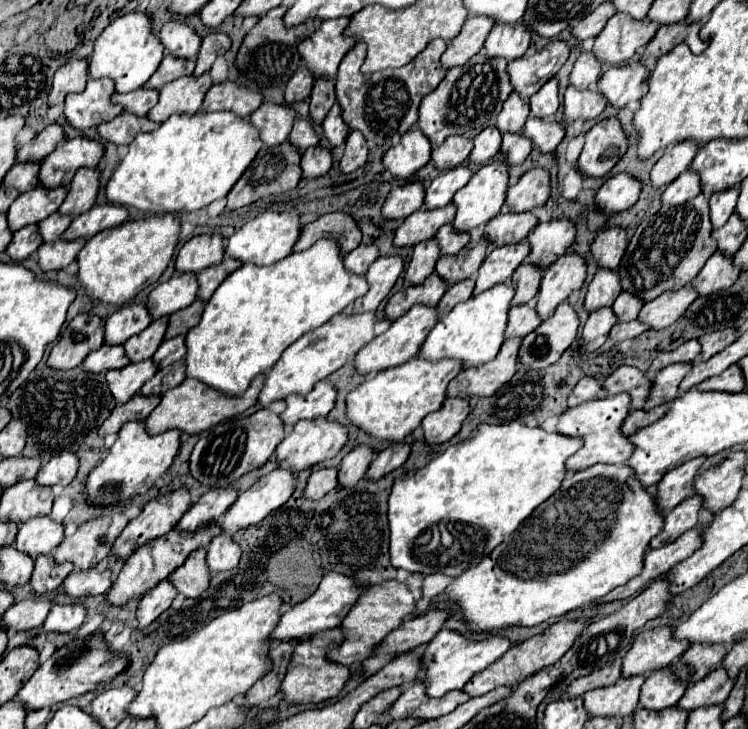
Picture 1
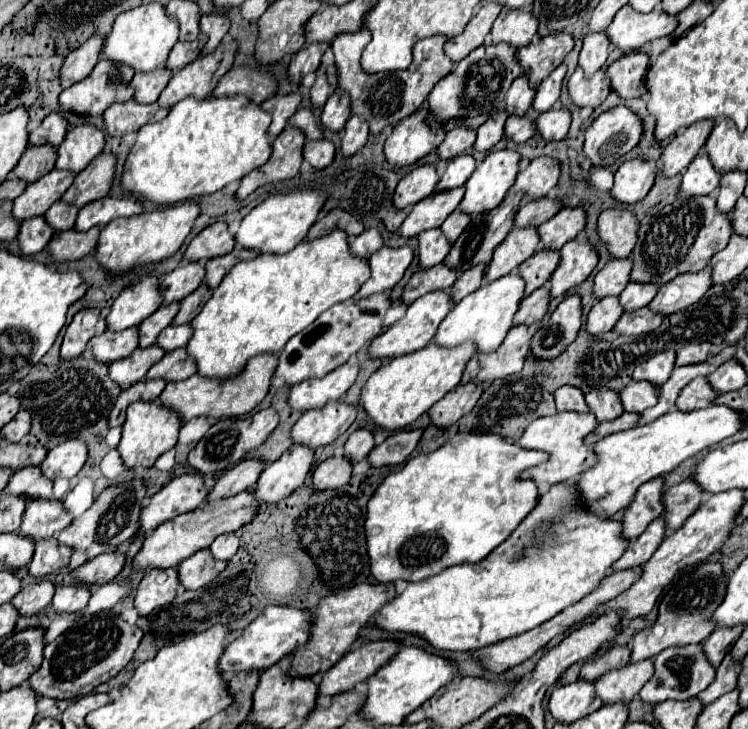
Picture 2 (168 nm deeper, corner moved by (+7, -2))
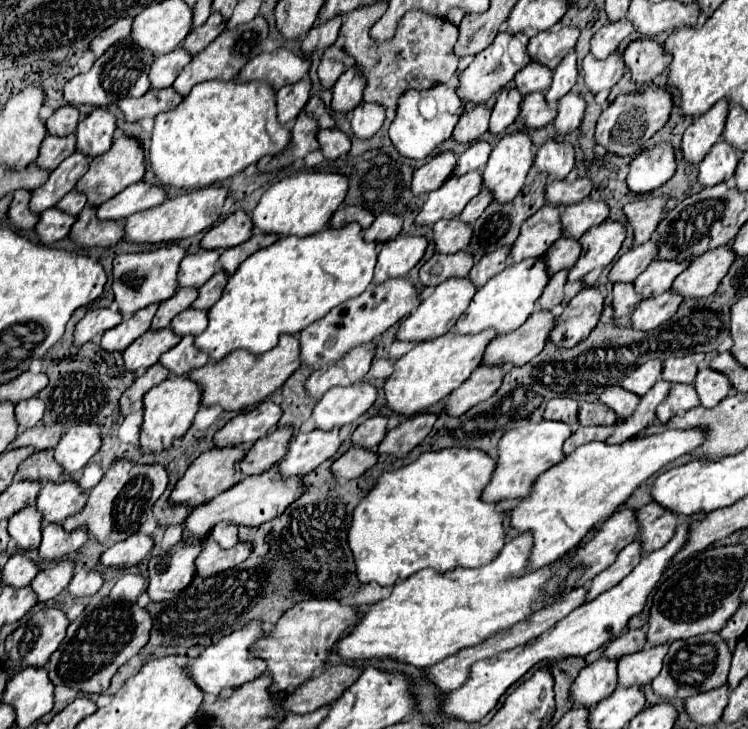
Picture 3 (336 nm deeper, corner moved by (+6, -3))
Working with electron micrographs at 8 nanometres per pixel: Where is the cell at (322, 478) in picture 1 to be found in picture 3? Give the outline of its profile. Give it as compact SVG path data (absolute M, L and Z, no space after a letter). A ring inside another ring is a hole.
M352 446L346 454L342 454L332 464L332 474L340 480L352 480L362 476L368 468L372 468L378 462L378 454L372 450L366 450L362 446Z

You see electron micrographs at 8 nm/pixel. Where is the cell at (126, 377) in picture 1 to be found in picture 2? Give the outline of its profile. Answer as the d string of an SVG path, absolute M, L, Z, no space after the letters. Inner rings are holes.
M151 345L147 349L135 349L127 359L121 359L121 361L115 361L113 365L109 365L109 377L121 389L127 389L133 383L141 381L145 377L145 373L149 371L149 367L159 363L163 359L163 355L165 355L165 351L157 345Z

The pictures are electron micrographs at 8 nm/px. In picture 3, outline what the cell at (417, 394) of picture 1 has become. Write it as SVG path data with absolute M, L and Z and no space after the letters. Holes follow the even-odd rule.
M450 330L444 336L438 336L430 342L420 342L394 364L394 372L384 384L388 406L404 416L424 412L428 406L436 404L452 390L456 390L480 366L486 344L492 338L494 332L478 332L474 336L466 336Z

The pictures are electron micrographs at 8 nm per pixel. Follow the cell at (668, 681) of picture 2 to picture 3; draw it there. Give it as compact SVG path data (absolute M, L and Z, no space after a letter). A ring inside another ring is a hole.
M706 632L696 638L676 640L670 644L670 652L664 658L664 666L662 666L660 674L652 680L652 690L654 690L654 694L658 694L660 698L666 698L666 700L690 698L700 692L708 692L726 682L726 676L730 670L730 660L732 660L732 650L720 638L718 632Z

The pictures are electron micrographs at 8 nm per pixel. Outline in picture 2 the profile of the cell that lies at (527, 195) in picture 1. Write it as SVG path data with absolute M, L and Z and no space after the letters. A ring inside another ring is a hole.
M537 157L533 159L527 169L519 171L513 191L521 191L525 195L525 201L535 201L545 197L559 179L559 163L553 157Z

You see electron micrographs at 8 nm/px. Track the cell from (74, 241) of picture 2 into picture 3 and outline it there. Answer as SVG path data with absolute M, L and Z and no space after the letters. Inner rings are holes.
M86 204L70 230L70 238L82 248L110 248L122 240L122 224L124 220L98 220L96 206Z

